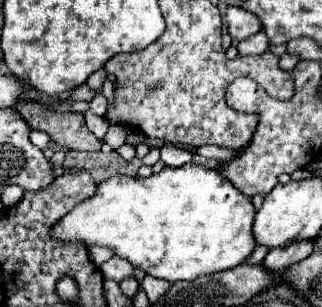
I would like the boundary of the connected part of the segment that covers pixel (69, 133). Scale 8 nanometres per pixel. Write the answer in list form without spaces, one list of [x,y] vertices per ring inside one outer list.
[[[20,103],[16,107],[18,115],[30,125],[30,129],[38,129],[50,135],[50,139],[62,147],[74,151],[100,151],[102,141],[94,137],[80,113],[64,113],[44,109],[40,103]]]

